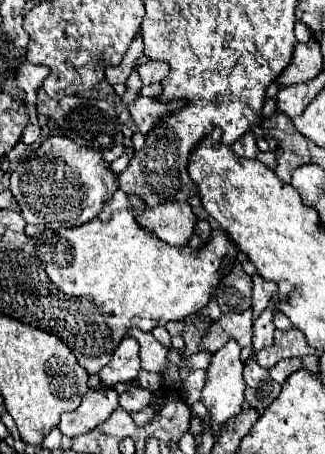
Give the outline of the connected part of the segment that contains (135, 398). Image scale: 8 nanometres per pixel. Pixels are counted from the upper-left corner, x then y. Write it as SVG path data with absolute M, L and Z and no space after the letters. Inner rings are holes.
M128 387L122 395L120 395L120 407L126 409L128 413L134 413L134 411L140 411L144 407L150 405L150 399L152 399L152 393L148 389L142 389L142 387Z

